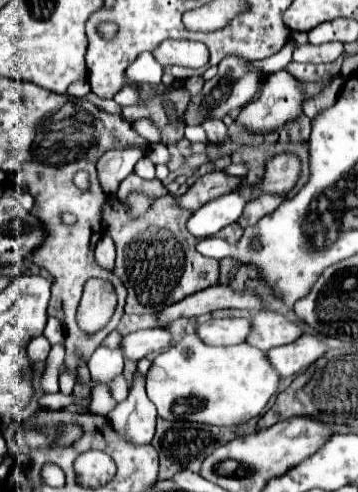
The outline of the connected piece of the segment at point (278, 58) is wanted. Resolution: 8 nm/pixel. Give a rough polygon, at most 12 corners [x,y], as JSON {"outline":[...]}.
{"outline":[[295,41],[283,45],[283,49],[269,59],[255,61],[253,65],[263,71],[279,71],[291,61]]}

